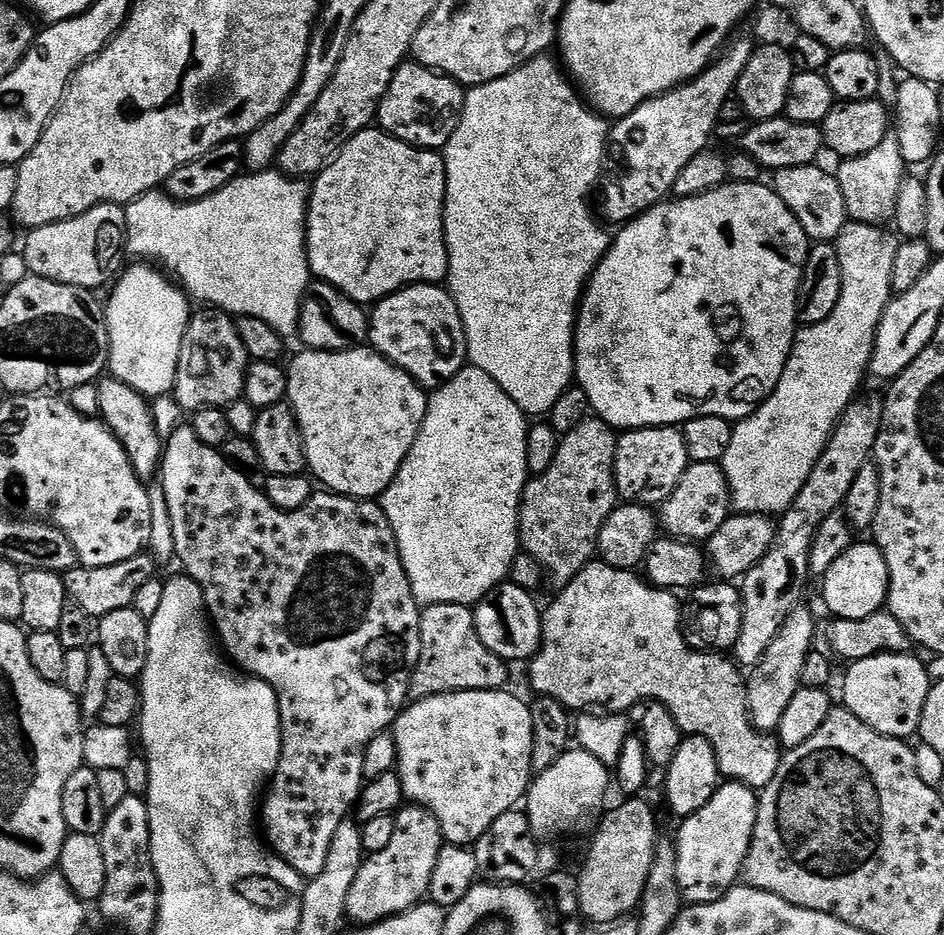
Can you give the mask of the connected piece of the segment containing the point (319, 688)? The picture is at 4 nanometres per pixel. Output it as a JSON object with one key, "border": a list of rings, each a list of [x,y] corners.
{"border":[[[181,423],[166,437],[162,444],[162,463],[158,473],[158,481],[162,487],[162,495],[166,498],[166,510],[170,510],[170,526],[174,530],[175,559],[186,575],[198,586],[204,595],[204,606],[210,617],[211,627],[224,643],[223,651],[230,657],[231,663],[247,675],[265,680],[274,690],[278,698],[280,711],[280,761],[276,774],[270,781],[270,787],[262,800],[262,832],[270,845],[271,851],[285,860],[299,876],[311,878],[322,874],[322,866],[326,866],[326,854],[330,854],[330,842],[342,821],[349,819],[360,798],[360,789],[364,787],[364,771],[362,758],[370,738],[379,732],[387,732],[396,723],[396,717],[404,711],[410,700],[412,672],[420,657],[420,614],[421,605],[416,603],[400,551],[394,538],[394,530],[386,518],[379,503],[372,500],[355,500],[352,496],[338,496],[327,490],[317,491],[302,506],[293,512],[278,510],[268,501],[259,487],[251,484],[249,477],[235,468],[224,457],[219,448],[206,446],[194,434],[191,423]]]}

